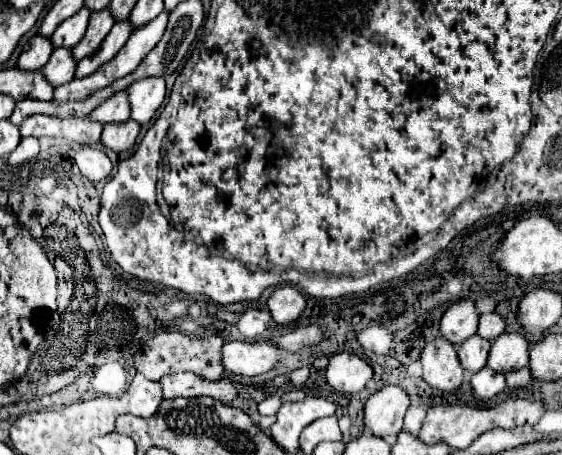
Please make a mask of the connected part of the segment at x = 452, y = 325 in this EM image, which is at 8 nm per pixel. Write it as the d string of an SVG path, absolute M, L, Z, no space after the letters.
M471 299L457 301L445 311L441 319L441 335L449 343L459 347L463 341L475 335L477 321L479 321L479 313L475 309L475 303Z

